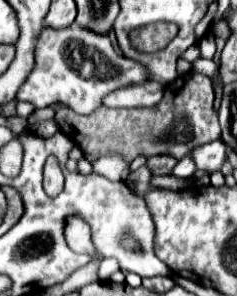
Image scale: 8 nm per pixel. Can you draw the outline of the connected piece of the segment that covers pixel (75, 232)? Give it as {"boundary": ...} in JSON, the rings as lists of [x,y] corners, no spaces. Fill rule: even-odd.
{"boundary":[[[69,216],[67,224],[65,224],[65,240],[69,244],[69,248],[73,250],[87,250],[87,252],[95,252],[93,244],[91,244],[91,230],[89,224],[85,224],[79,216]]]}

